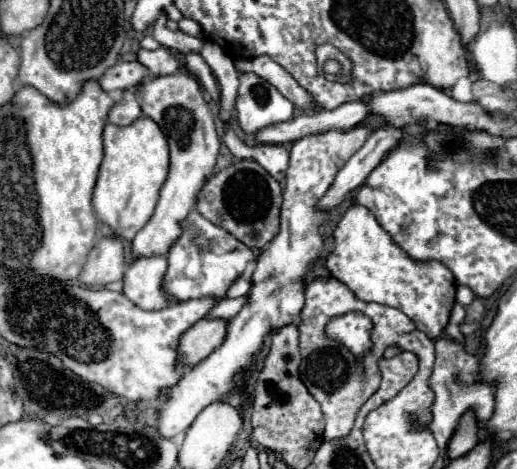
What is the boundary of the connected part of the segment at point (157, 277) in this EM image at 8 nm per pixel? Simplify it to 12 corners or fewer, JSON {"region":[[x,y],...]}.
{"region":[[167,258],[135,260],[123,294],[143,310],[177,304],[163,292]]}

